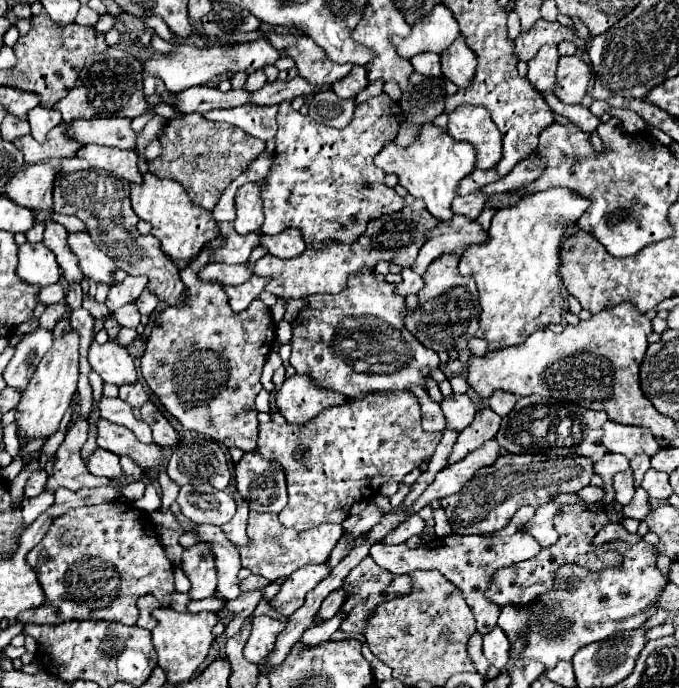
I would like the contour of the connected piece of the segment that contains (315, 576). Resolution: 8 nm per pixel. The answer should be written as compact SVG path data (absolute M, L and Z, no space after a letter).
M306 565L304 569L298 569L284 581L276 597L270 601L270 605L284 617L292 615L298 607L304 605L304 597L310 589L314 589L324 577L330 575L330 567L324 565Z

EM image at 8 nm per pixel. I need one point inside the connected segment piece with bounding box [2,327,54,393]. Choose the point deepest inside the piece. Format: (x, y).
(31, 349)

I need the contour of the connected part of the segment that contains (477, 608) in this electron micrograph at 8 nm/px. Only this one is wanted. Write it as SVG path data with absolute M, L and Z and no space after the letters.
M514 533L510 537L480 537L480 535L448 535L442 539L434 539L430 543L420 545L418 549L408 549L404 543L402 545L382 545L376 543L370 549L370 557L380 565L382 569L404 575L412 573L416 569L436 569L440 571L448 581L458 585L458 589L464 593L468 607L474 613L476 619L476 631L480 635L486 635L492 627L496 627L500 609L496 605L488 605L484 601L484 589L488 589L488 577L496 573L496 569L502 569L504 565L514 565L524 559L532 559L536 553L540 553L540 545L524 535L524 533Z

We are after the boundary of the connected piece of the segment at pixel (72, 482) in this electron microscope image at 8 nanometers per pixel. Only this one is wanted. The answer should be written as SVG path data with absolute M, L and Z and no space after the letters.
M80 419L68 433L64 443L60 445L54 461L54 471L46 481L46 491L56 493L56 489L66 487L72 491L78 491L82 487L102 487L108 485L110 479L96 477L88 473L84 467L84 461L80 457L80 449L88 439L88 421Z

